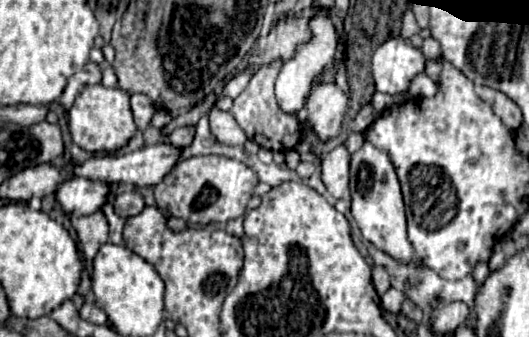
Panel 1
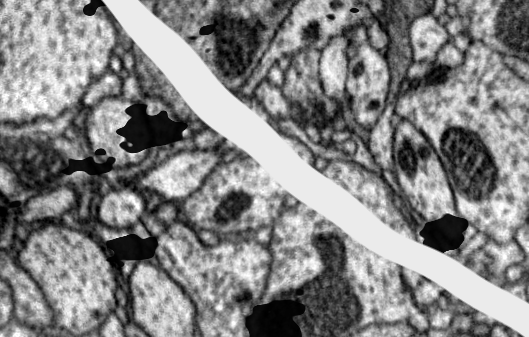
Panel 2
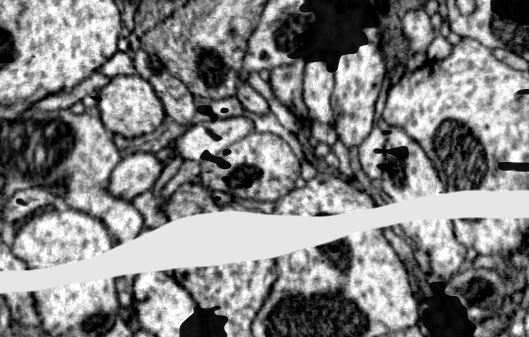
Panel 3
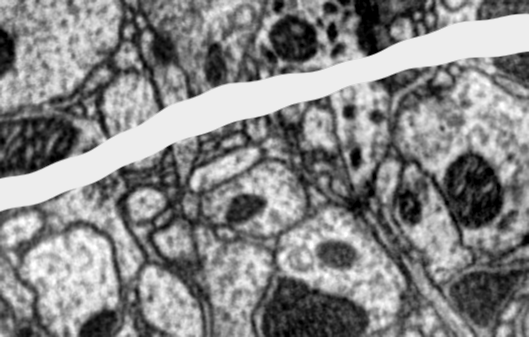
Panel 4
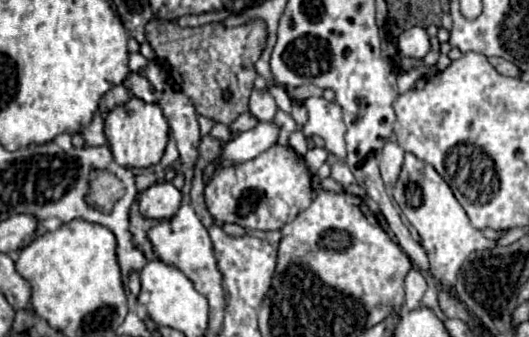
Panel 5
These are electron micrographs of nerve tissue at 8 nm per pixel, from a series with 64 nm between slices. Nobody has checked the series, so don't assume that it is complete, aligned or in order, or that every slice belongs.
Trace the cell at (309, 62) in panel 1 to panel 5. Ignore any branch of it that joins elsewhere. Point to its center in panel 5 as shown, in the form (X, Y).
(325, 118)

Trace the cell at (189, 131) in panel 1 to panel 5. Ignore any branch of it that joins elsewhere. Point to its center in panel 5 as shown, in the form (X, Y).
(247, 121)

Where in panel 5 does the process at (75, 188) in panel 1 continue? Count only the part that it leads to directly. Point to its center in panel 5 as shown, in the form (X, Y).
(162, 200)

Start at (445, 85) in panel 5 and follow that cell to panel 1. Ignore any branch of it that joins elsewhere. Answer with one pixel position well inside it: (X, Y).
(464, 184)

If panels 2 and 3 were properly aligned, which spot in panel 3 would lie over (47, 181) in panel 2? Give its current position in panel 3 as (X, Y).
(50, 160)

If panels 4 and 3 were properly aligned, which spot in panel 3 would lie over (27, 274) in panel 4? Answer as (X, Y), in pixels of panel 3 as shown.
(19, 249)

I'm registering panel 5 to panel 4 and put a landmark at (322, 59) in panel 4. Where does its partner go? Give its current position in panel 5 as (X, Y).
(337, 72)

